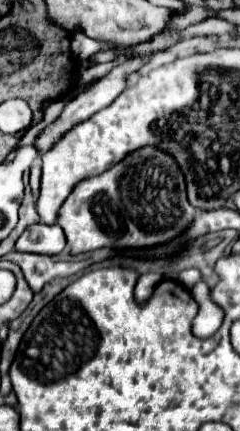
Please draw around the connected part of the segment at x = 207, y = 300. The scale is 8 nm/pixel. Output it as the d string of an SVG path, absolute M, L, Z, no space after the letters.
M203 281L195 283L191 287L191 293L195 295L195 299L199 303L199 313L193 321L193 335L199 339L209 339L211 335L215 335L215 331L223 323L223 309L211 301L209 287Z

